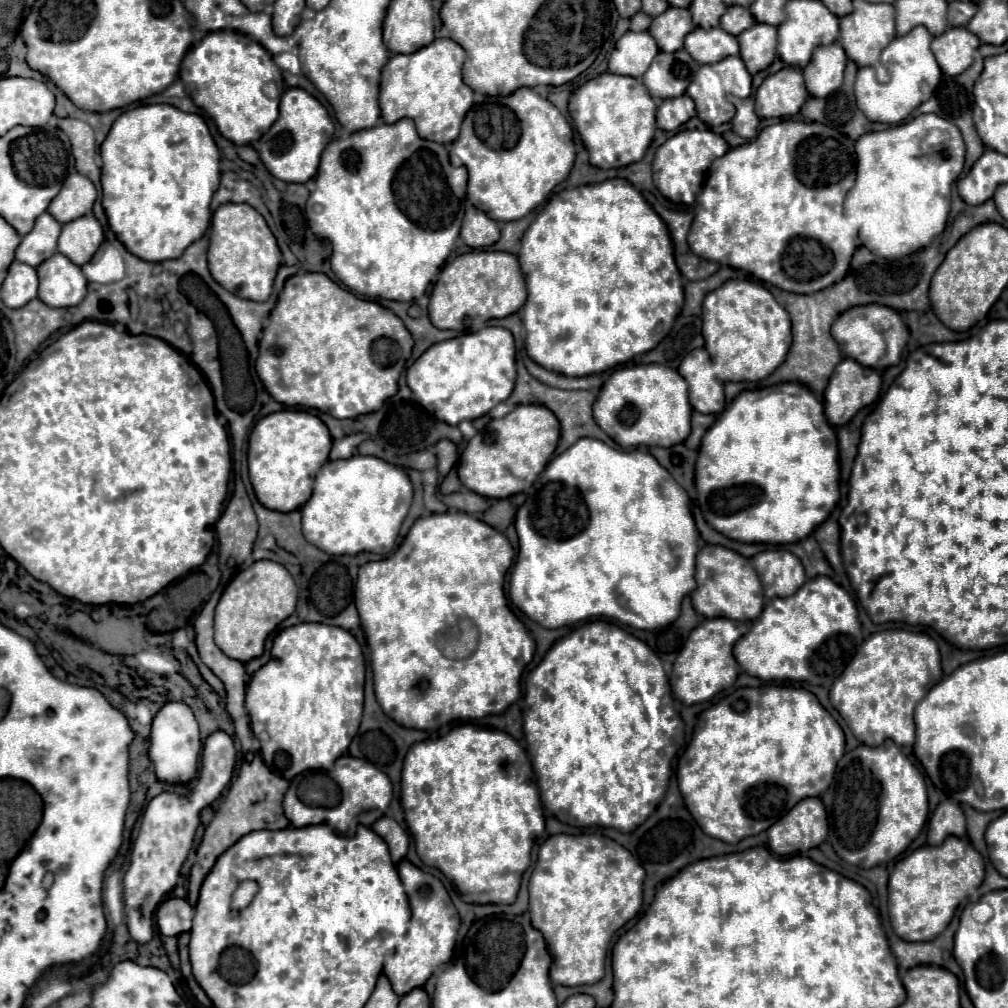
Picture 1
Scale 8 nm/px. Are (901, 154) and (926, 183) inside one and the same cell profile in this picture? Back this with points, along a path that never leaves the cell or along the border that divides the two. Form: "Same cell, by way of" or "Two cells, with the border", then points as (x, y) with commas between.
Same cell, by way of (914, 170)

